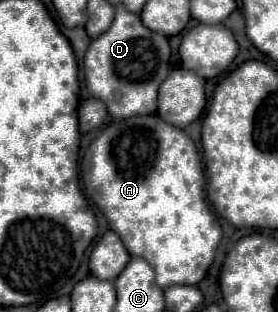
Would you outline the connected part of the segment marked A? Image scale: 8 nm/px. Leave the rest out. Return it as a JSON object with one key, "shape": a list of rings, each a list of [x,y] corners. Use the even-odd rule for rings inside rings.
{"shape":[[[136,115],[110,123],[82,157],[82,183],[88,197],[108,219],[110,229],[120,235],[128,253],[146,259],[154,267],[158,287],[195,286],[204,279],[222,239],[222,227],[204,197],[204,173],[198,149],[182,129],[164,123],[158,115]]]}

